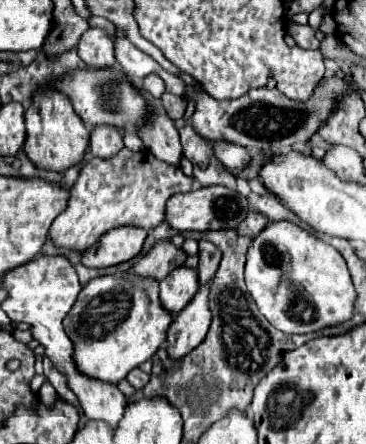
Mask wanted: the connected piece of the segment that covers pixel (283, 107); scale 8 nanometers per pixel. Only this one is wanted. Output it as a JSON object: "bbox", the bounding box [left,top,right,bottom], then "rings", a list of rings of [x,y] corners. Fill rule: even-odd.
{"bbox":[184,77,344,153],"rings":[[[336,77],[324,79],[322,89],[318,89],[318,97],[314,101],[308,101],[306,105],[298,105],[296,101],[290,101],[278,89],[258,87],[250,89],[246,95],[230,101],[216,101],[206,91],[196,89],[192,85],[186,85],[184,97],[188,101],[196,101],[196,111],[190,117],[190,125],[198,135],[204,139],[224,139],[234,141],[248,149],[272,149],[278,153],[290,151],[298,143],[306,143],[318,129],[322,117],[328,117],[330,109],[334,109],[336,97],[344,91],[342,81]]]}

